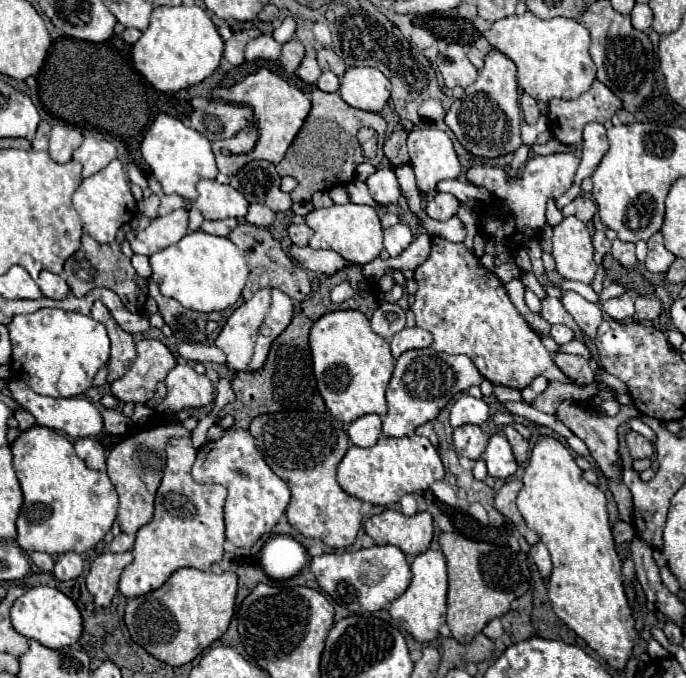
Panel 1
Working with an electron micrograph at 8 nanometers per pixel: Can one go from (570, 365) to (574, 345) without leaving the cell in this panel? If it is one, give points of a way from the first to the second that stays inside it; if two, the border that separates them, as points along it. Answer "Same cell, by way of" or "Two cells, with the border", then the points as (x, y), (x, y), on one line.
Two cells, with the border (560, 351), (567, 354), (582, 356), (583, 358), (585, 358), (585, 360), (590, 361)

